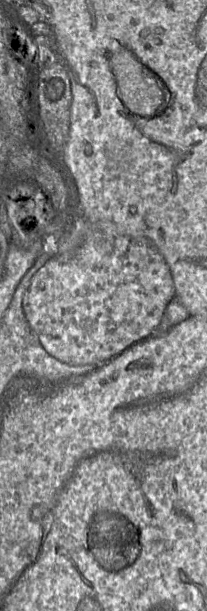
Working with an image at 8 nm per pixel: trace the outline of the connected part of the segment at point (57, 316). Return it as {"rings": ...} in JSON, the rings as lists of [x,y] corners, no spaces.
{"rings":[[[84,217],[83,221],[86,224],[87,230],[82,244],[74,251],[70,258],[54,256],[37,270],[23,295],[22,302],[25,317],[33,332],[37,335],[42,347],[51,356],[70,365],[106,363],[133,344],[148,338],[160,324],[167,305],[175,297],[175,287],[170,268],[164,257],[149,240],[105,232],[89,224]]]}

